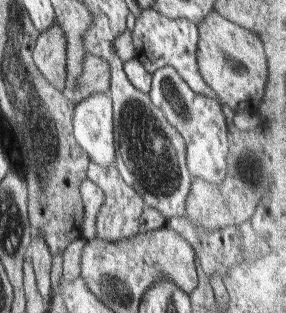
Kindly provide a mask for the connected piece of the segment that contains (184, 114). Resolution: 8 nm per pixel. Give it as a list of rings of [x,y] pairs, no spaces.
[[[164,66],[151,76],[152,85],[148,95],[152,104],[155,104],[165,114],[168,122],[175,126],[183,139],[188,142],[186,148],[188,148],[190,172],[208,174],[208,170],[214,170],[214,174],[218,174],[218,182],[222,182],[228,160],[229,123],[222,114],[219,101],[203,94],[196,94],[172,66]]]

